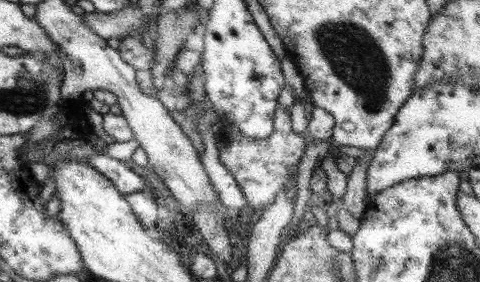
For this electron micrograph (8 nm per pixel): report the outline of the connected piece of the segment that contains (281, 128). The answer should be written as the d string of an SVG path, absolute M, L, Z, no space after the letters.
M276 108L272 133L263 140L244 137L233 125L223 123L225 145L219 151L220 163L230 172L238 184L244 201L250 208L264 209L272 203L276 192L288 181L296 180L297 163L303 155L301 134L294 133L286 109Z

